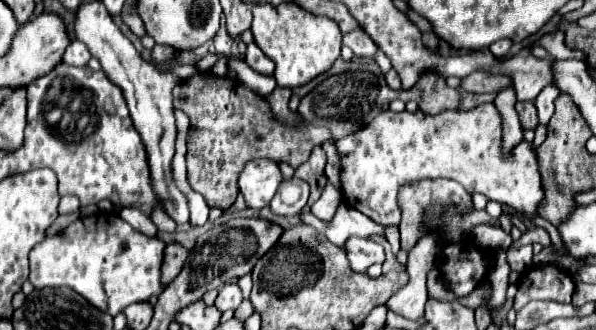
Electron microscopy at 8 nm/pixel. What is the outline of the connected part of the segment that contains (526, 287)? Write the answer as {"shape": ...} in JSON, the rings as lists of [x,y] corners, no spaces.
{"shape":[[[554,265],[532,267],[520,279],[520,289],[514,297],[514,309],[520,309],[536,299],[570,303],[572,293],[574,293],[574,279],[564,269]]]}

